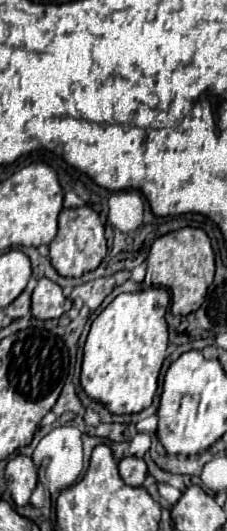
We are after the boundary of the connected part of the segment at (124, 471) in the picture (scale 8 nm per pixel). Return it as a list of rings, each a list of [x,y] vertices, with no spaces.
[[[125,457],[119,463],[119,475],[127,485],[141,485],[147,475],[147,465],[143,459],[137,457]]]

